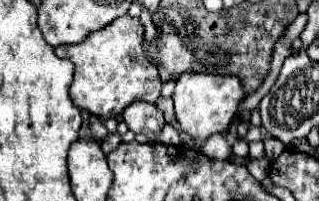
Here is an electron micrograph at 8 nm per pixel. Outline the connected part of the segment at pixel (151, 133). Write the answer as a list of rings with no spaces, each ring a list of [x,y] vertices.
[[[133,102],[131,106],[127,106],[127,110],[123,112],[123,120],[131,132],[147,136],[149,142],[155,142],[165,126],[163,112],[147,102]]]

